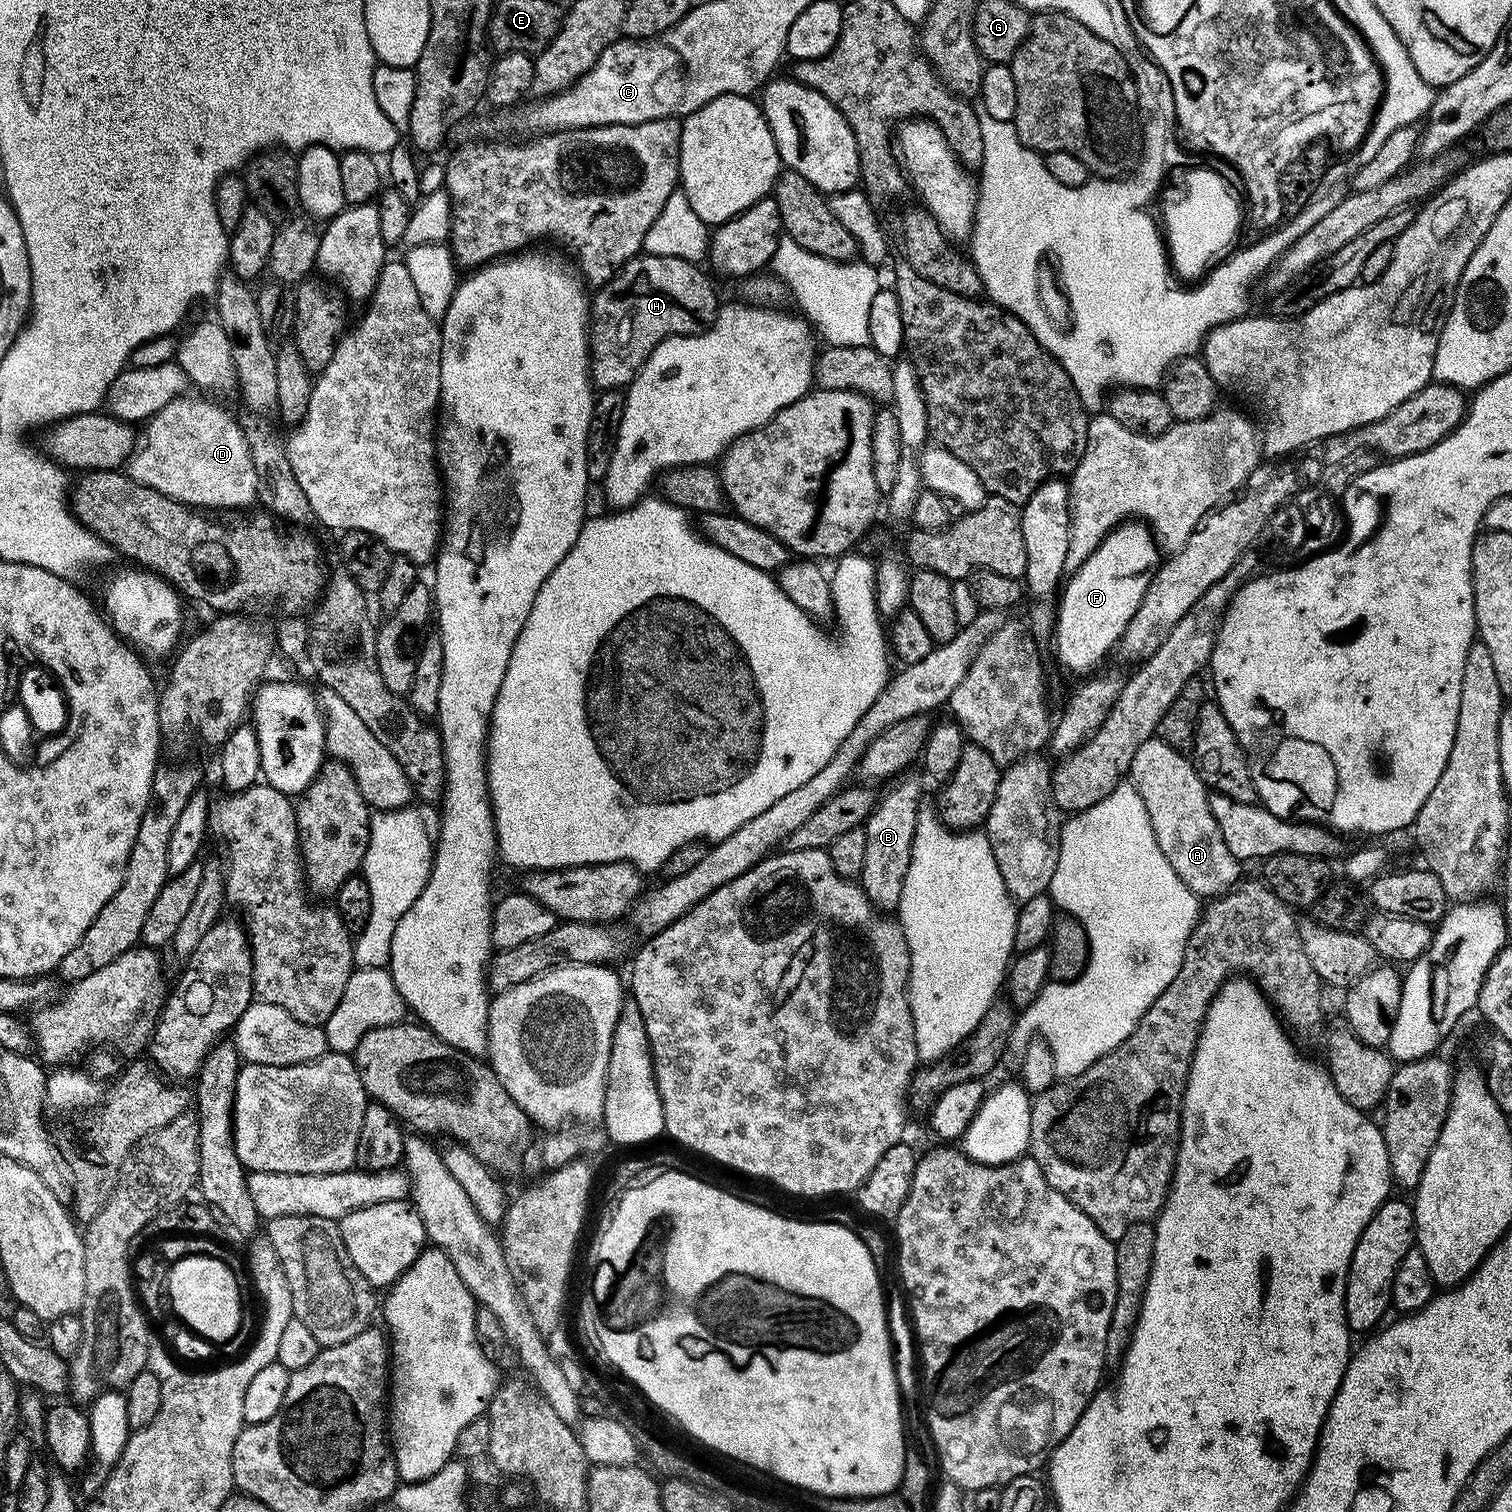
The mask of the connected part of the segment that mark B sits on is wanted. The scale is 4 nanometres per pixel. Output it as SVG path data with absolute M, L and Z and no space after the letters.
M906 778L879 797L876 809L862 825L866 834L866 859L862 862L862 874L858 877L858 883L868 895L873 908L877 910L895 909L900 903L902 886L913 850L917 814L921 807L919 784L912 778Z

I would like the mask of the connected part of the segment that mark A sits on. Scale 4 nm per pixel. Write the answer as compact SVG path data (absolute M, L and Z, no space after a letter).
M1153 738L1138 746L1138 754L1134 754L1130 782L1142 794L1142 802L1146 802L1146 814L1150 814L1150 826L1154 826L1154 838L1166 854L1166 862L1174 866L1174 874L1182 878L1182 882L1198 898L1215 898L1223 896L1228 889L1236 887L1242 879L1241 861L1230 854L1230 846L1222 838L1222 830L1218 830L1218 822L1214 822L1214 814L1210 814L1209 789L1198 778L1196 768L1185 753L1172 749L1166 742Z

